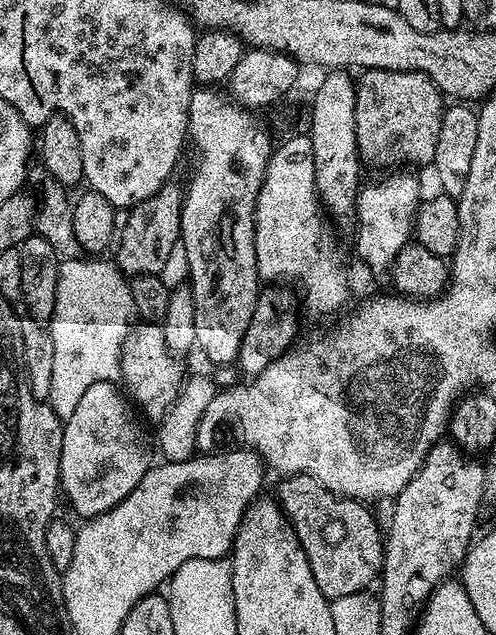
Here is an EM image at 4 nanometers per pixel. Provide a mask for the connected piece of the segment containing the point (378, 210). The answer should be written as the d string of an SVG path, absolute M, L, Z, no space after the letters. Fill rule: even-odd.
M398 170L387 175L390 176L387 180L374 180L371 184L369 181L358 189L358 233L354 236L354 248L358 251L359 258L378 272L385 273L404 245L412 240L414 217L418 214L418 206L424 193L417 178L410 172L413 171Z

